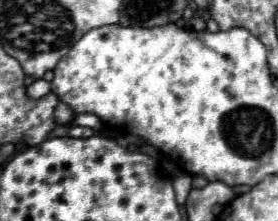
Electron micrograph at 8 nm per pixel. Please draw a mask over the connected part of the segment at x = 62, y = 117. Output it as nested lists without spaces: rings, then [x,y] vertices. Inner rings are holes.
[[[59,103],[57,107],[55,107],[55,121],[59,123],[59,125],[67,125],[71,119],[73,119],[73,111],[71,111],[71,107],[69,105],[65,105],[65,103]]]

